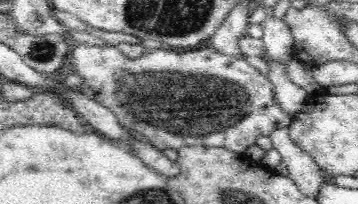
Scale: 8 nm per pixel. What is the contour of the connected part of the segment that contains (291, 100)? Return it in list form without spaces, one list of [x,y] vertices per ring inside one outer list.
[[[270,63],[269,67],[270,74],[267,78],[272,83],[274,101],[282,110],[293,116],[301,110],[311,93],[289,80],[286,65]]]

